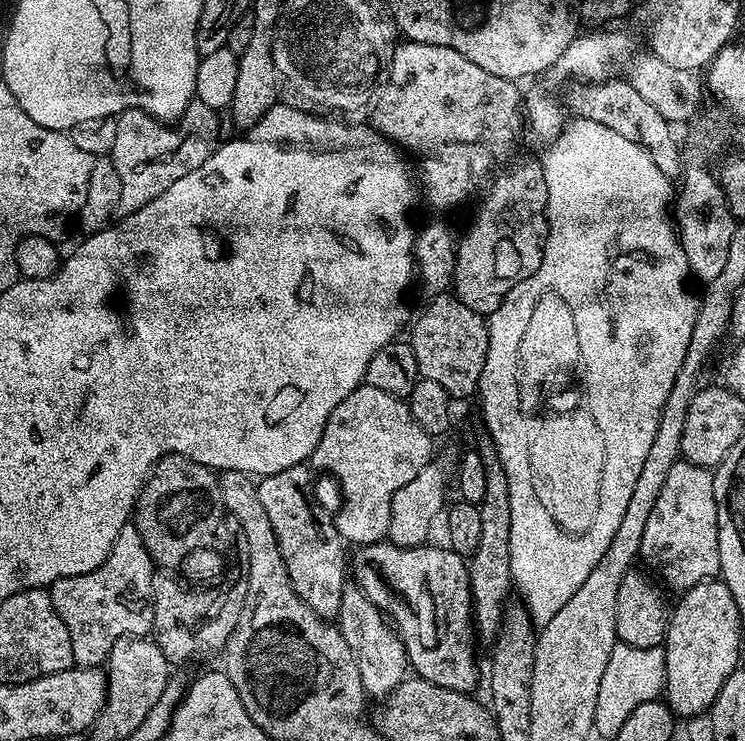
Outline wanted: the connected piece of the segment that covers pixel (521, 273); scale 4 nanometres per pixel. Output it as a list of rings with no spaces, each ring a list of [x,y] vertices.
[[[539,159],[524,160],[517,168],[508,168],[496,176],[496,181],[488,188],[484,201],[476,208],[472,225],[462,232],[456,245],[456,265],[452,275],[452,288],[455,296],[470,310],[490,314],[510,294],[510,290],[520,280],[542,266],[544,239],[548,237],[548,191],[544,177],[544,165]]]

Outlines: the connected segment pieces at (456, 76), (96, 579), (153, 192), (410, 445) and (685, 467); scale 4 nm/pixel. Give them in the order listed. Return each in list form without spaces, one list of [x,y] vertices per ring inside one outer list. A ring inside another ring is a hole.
[[[411,42],[397,43],[396,50],[392,54],[392,66],[386,73],[386,79],[371,105],[372,120],[371,127],[382,133],[386,139],[399,146],[405,153],[414,155],[420,159],[420,172],[418,168],[418,184],[422,189],[422,196],[429,200],[436,208],[452,208],[460,204],[468,196],[468,188],[476,188],[496,168],[499,160],[504,160],[512,152],[516,139],[522,136],[522,129],[525,127],[524,110],[522,107],[522,92],[519,92],[517,85],[506,78],[498,78],[498,74],[490,74],[490,70],[482,70],[482,66],[474,66],[470,58],[462,58],[458,50],[450,50],[446,46],[430,46],[429,44],[414,44]]]
[[[135,523],[122,526],[118,538],[102,566],[86,574],[58,578],[50,585],[50,595],[58,618],[70,632],[73,661],[81,668],[100,668],[114,642],[123,636],[147,637],[152,631],[152,578],[154,561],[146,550]],[[114,606],[114,618],[112,608]]]
[[[195,98],[175,122],[156,120],[141,108],[127,108],[116,121],[118,138],[114,138],[110,159],[114,162],[114,170],[118,170],[118,178],[122,178],[120,212],[124,214],[142,210],[146,202],[154,202],[158,194],[170,190],[178,178],[186,178],[190,170],[198,170],[222,140],[217,109]]]
[[[361,384],[330,414],[326,430],[313,450],[310,464],[313,469],[329,472],[340,483],[340,509],[334,512],[336,529],[344,541],[352,546],[381,543],[388,535],[390,502],[406,482],[418,478],[418,474],[433,459],[433,437],[429,436],[410,414],[407,403],[399,396],[386,394],[386,390],[374,390],[374,386]]]
[[[680,458],[670,467],[666,480],[662,482],[662,490],[658,494],[658,502],[654,502],[654,510],[650,510],[650,518],[646,522],[646,530],[642,533],[642,546],[639,559],[645,560],[676,594],[683,594],[702,582],[713,579],[720,570],[718,554],[718,510],[714,498],[713,473],[707,468],[692,464]]]

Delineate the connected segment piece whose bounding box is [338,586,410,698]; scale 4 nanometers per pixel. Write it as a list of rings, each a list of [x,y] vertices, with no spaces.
[[[346,586],[342,590],[342,602],[338,627],[342,638],[346,638],[346,646],[350,646],[350,654],[354,654],[354,662],[358,666],[358,674],[362,678],[362,686],[369,697],[386,698],[405,679],[410,665],[408,655],[404,653],[404,640],[392,633],[390,625],[384,621],[381,609],[370,600],[368,595],[358,586]]]

